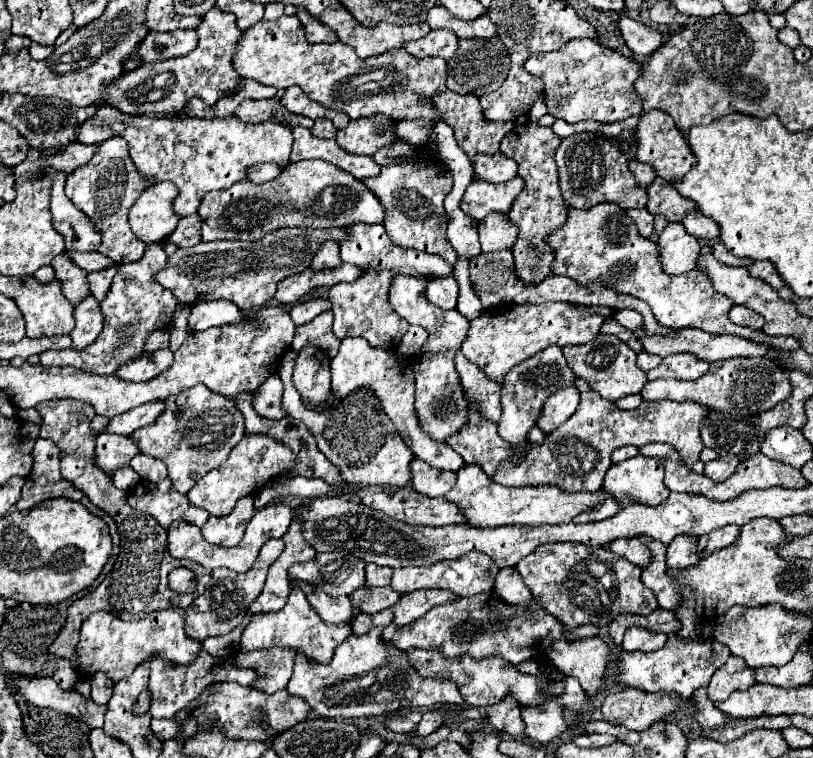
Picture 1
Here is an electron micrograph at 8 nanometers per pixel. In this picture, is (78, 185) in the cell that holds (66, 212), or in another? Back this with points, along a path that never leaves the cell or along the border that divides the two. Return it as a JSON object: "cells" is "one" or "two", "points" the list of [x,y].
{"cells":"two","points":[[66,173],[67,179],[64,184],[66,197],[80,211],[83,211],[88,216],[88,219],[91,219],[91,222],[100,234]]}

